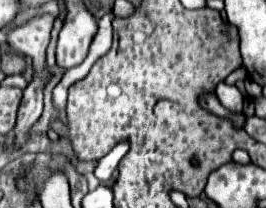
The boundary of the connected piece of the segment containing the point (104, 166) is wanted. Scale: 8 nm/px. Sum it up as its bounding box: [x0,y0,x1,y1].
[93,142,129,182]

